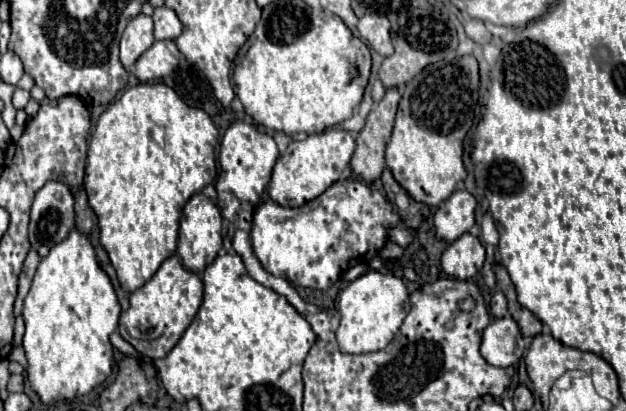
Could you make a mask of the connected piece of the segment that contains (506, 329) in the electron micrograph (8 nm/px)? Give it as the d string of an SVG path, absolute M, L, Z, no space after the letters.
M512 316L494 318L484 330L480 352L484 360L492 366L500 368L514 366L520 360L518 340L520 340L520 330Z

